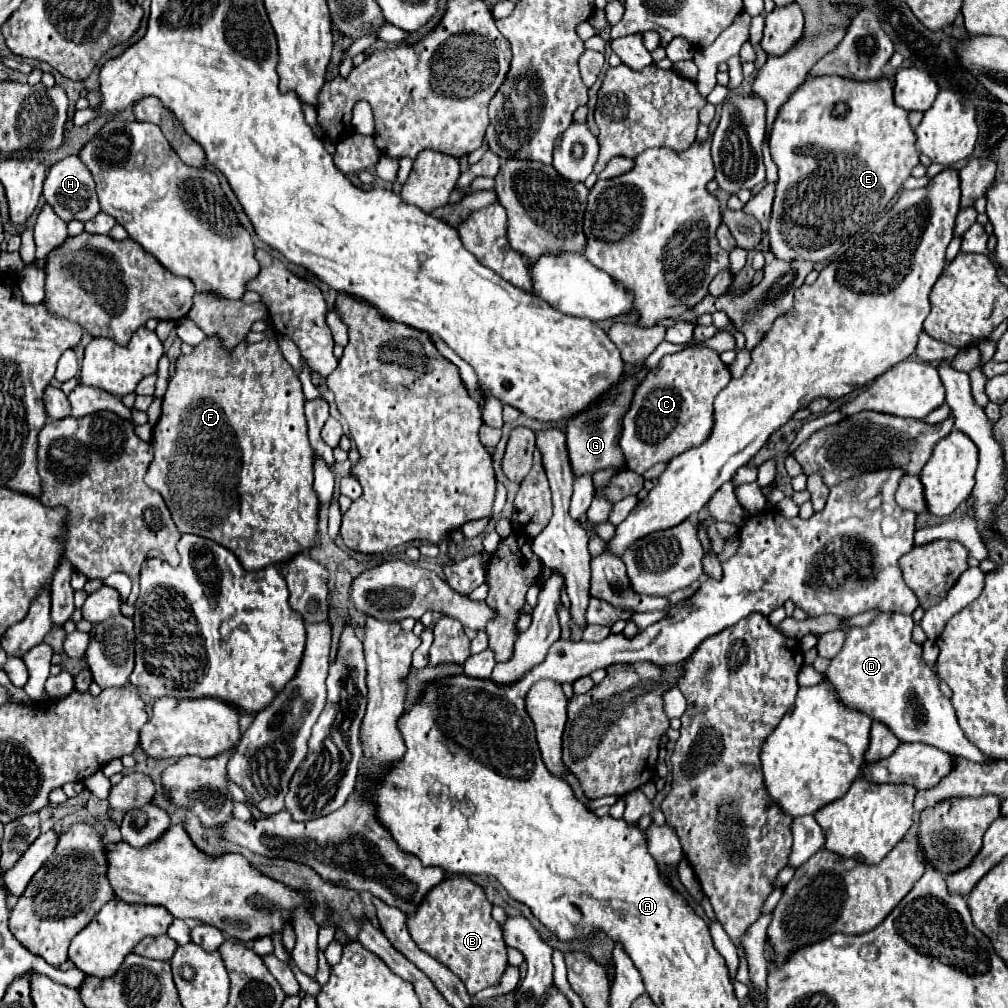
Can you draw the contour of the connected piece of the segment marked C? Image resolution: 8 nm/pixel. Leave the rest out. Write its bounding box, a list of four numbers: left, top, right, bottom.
[620,347,732,475]

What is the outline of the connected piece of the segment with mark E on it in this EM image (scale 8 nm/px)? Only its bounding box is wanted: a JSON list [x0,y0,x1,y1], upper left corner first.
[768,77,918,263]

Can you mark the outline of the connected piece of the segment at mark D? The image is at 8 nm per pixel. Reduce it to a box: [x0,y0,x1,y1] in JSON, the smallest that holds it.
[824,613,988,763]

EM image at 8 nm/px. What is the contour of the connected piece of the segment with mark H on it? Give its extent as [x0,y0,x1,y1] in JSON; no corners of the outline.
[42,155,100,221]

